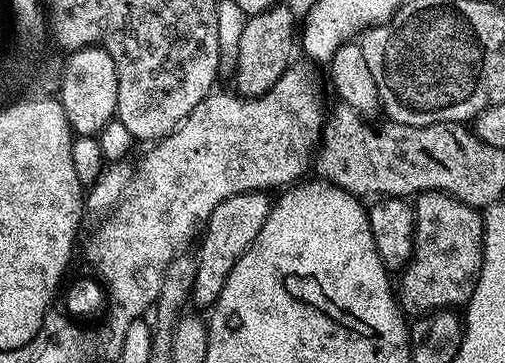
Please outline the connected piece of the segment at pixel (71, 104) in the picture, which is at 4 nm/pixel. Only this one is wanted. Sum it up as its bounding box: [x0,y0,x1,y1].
[59,46,119,136]

